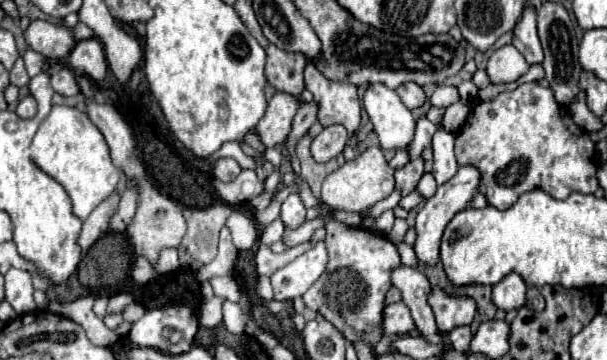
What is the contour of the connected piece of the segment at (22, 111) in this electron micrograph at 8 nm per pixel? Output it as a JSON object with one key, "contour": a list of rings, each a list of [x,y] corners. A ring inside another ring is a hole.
{"contour":[[[29,96],[29,98],[23,98],[23,100],[19,100],[19,106],[17,106],[17,116],[19,118],[23,118],[23,120],[29,120],[29,118],[33,118],[35,114],[37,114],[37,102],[35,102],[35,98],[33,96]]]}

